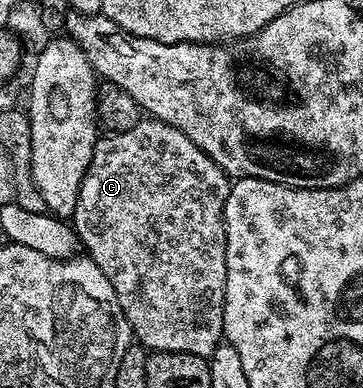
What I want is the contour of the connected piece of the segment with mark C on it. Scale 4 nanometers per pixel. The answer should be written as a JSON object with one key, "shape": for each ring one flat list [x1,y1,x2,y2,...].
{"shape":[[142,118,131,130,98,139,81,183,71,227,89,259,107,274,136,343,149,352,182,352,209,358,223,342,225,203,230,187,230,177,217,163,207,158,183,130,175,130,162,120]]}

